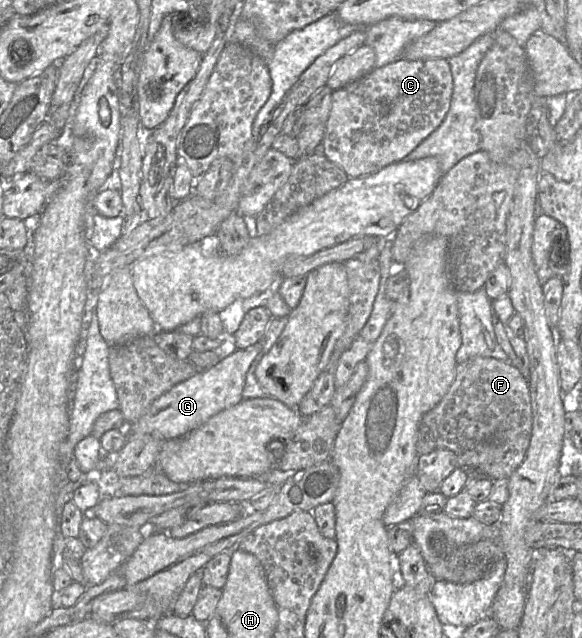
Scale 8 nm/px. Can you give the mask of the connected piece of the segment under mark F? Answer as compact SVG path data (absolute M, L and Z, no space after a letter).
M508 325L507 333L517 361L511 363L492 357L475 356L457 364L455 378L447 393L422 417L416 444L419 456L437 449L449 449L459 456L459 466L475 469L492 480L509 478L521 465L532 434L532 404L528 383L530 361L525 339L515 335Z

